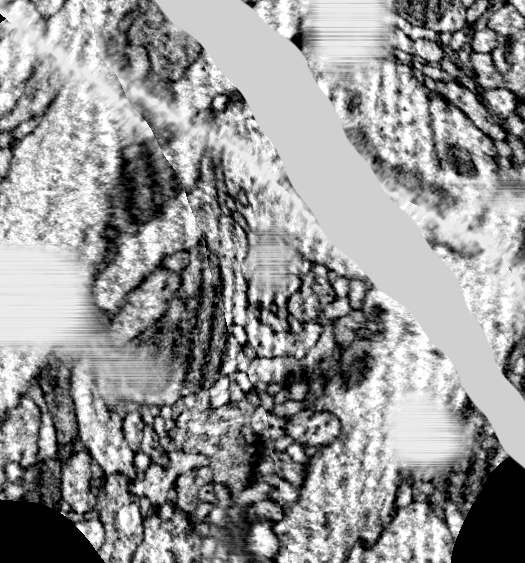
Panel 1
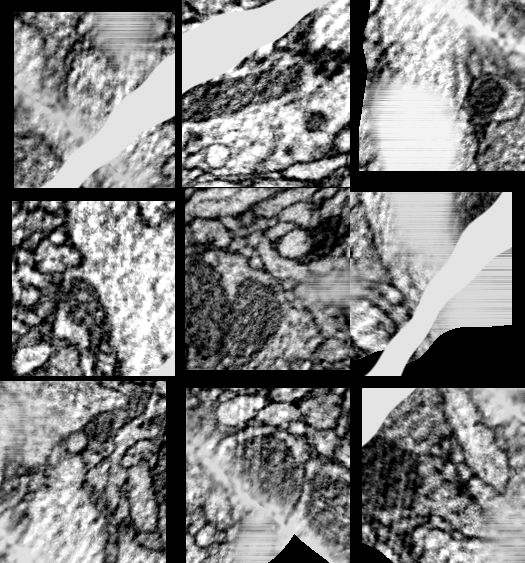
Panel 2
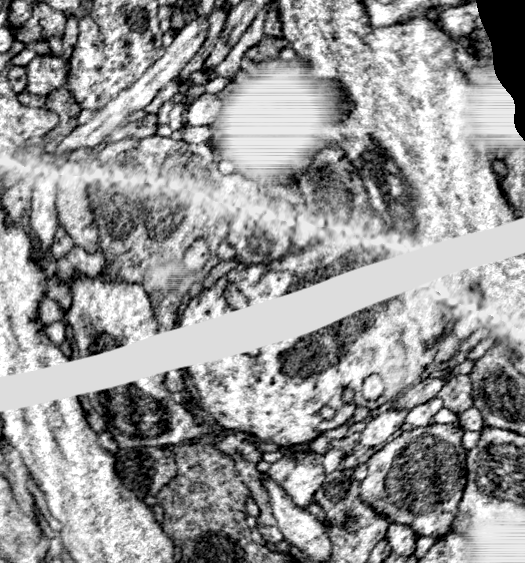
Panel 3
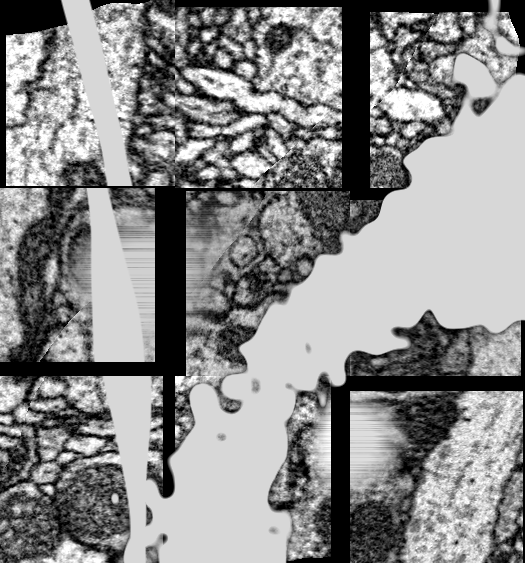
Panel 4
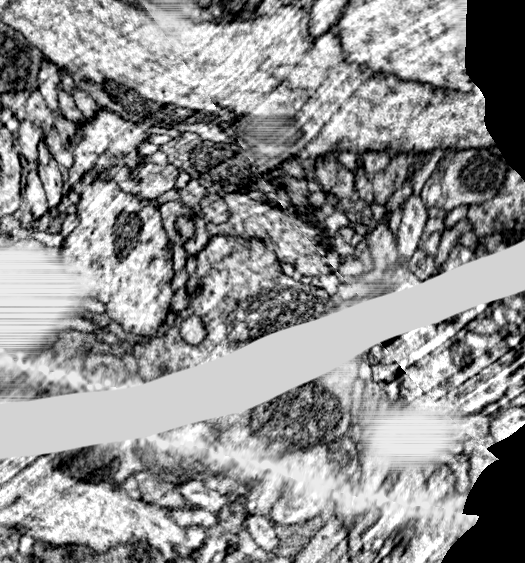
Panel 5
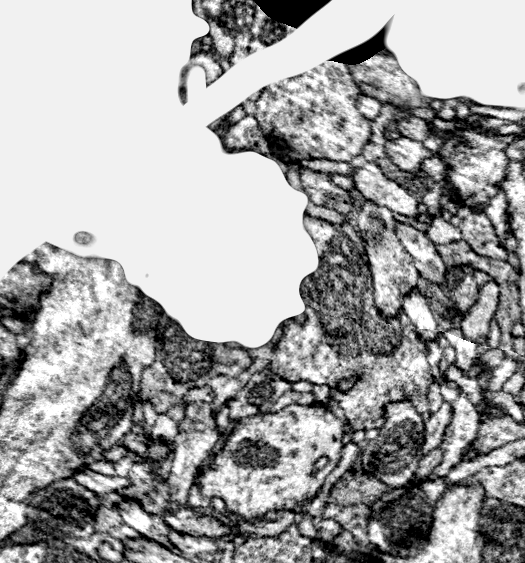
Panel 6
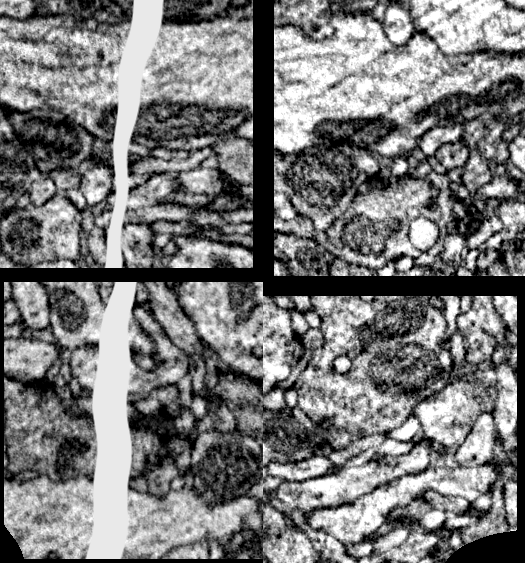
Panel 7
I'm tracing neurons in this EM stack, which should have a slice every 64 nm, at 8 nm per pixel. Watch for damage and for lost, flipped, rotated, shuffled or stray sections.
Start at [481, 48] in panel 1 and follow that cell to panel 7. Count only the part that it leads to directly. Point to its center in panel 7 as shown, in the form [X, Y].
[40, 193]

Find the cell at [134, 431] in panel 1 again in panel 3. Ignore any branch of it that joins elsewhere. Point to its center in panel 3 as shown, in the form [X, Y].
[147, 126]

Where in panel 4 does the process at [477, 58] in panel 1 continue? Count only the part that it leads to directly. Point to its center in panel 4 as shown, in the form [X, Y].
[52, 439]

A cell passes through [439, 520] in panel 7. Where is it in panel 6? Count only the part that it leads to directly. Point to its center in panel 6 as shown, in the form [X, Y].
[514, 385]

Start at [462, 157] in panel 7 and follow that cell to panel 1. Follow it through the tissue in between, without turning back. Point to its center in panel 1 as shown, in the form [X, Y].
[313, 427]

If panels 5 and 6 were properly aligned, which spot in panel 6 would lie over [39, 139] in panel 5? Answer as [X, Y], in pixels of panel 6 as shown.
[135, 513]

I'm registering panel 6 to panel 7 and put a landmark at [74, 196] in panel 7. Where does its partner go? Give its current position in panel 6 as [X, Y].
[134, 531]

